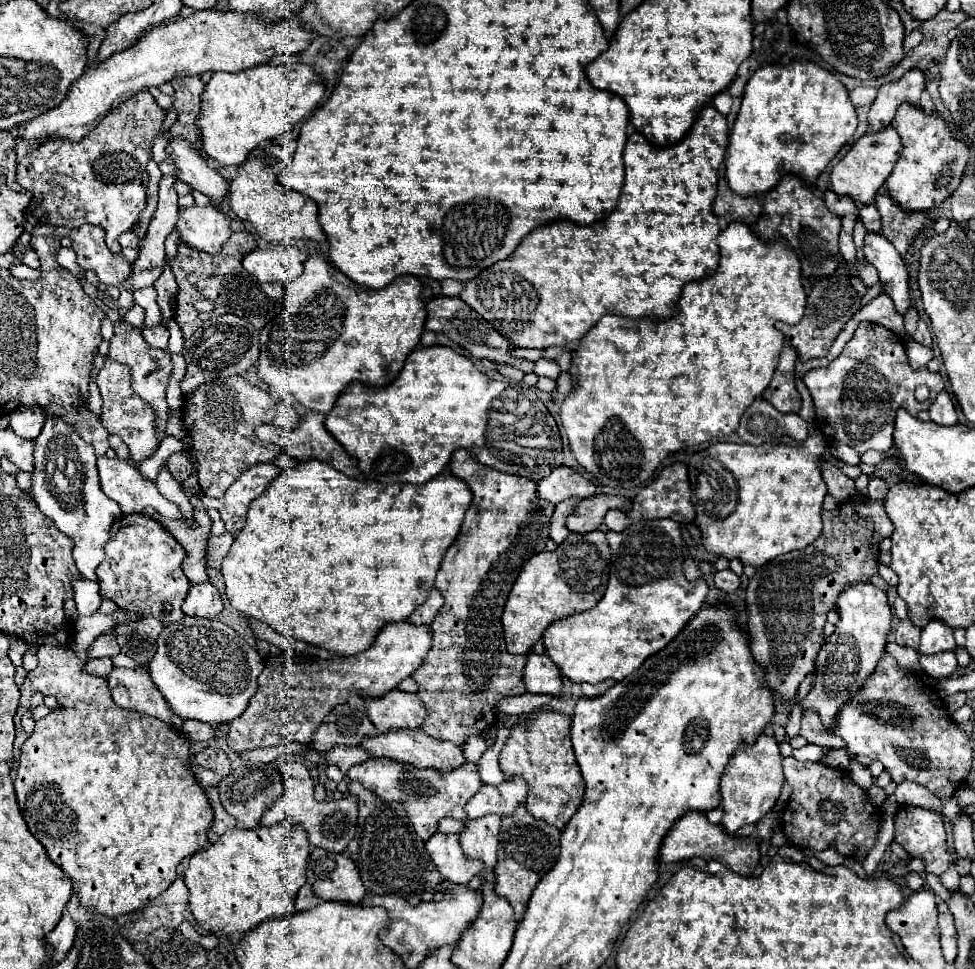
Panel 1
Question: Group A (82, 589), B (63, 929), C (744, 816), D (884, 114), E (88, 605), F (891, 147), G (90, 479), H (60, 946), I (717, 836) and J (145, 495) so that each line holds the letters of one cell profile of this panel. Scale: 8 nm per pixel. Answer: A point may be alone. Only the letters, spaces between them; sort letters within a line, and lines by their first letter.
A E
B H
C
D
F
G
I
J

